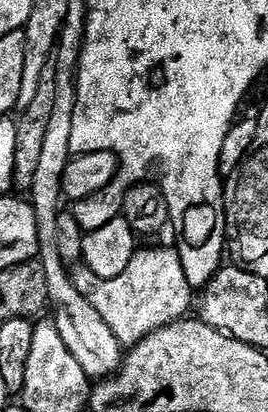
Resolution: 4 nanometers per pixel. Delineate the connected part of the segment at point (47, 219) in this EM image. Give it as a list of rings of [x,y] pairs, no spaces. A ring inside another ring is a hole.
[[[56,56],[57,88],[55,108],[51,117],[51,125],[47,133],[42,161],[38,175],[29,190],[29,200],[37,215],[40,260],[45,265],[45,272],[49,282],[49,302],[52,306],[65,305],[67,316],[57,319],[59,330],[66,341],[66,345],[81,367],[85,367],[97,379],[114,376],[125,360],[125,347],[110,323],[106,321],[90,300],[81,297],[67,275],[61,253],[59,251],[59,201],[62,194],[62,177],[70,163],[73,154],[69,144],[73,131],[73,111],[76,107],[75,78],[77,76],[77,61],[74,56]]]

